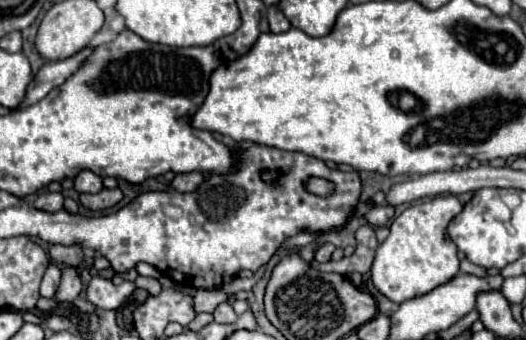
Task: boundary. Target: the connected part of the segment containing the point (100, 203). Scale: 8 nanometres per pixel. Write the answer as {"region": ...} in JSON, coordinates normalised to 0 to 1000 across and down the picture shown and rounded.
{"region":[[[194,556],[179,574],[152,574],[152,591],[160,609],[183,621],[183,615],[205,615],[213,603],[221,603],[232,585],[232,562],[228,556]]]}

